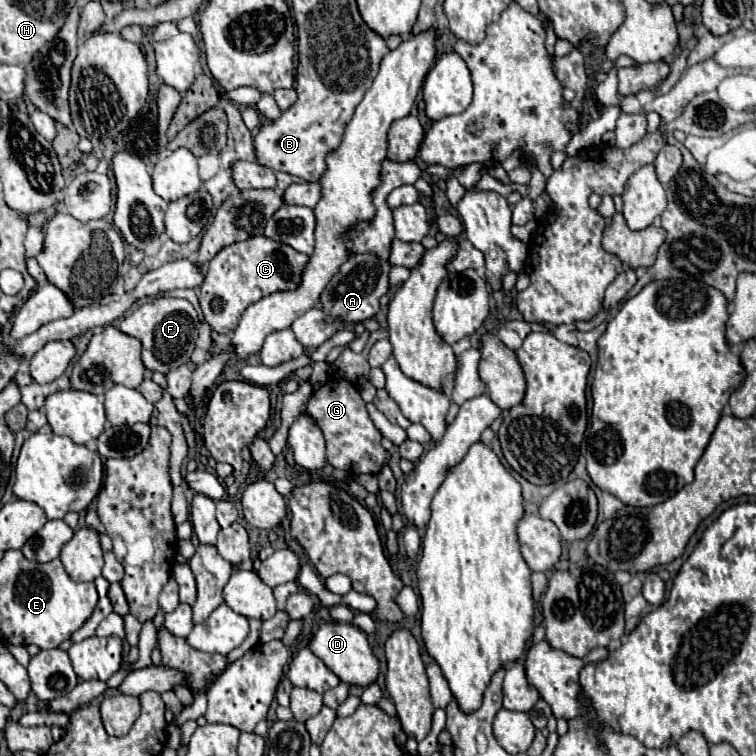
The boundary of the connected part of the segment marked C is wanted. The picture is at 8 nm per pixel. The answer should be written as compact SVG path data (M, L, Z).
M251 236L245 242L225 246L209 262L207 276L201 286L199 302L205 320L211 324L215 332L231 334L237 328L241 314L247 310L247 306L273 292L295 290L301 284L301 276L307 262L309 262L307 254L301 254L291 246L275 242L267 236Z

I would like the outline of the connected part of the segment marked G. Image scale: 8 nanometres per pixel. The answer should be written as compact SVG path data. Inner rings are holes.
M331 378L327 384L323 384L317 392L313 392L309 404L307 404L307 414L317 422L325 436L327 444L327 462L333 468L353 472L355 474L377 474L387 458L389 452L381 446L381 436L375 424L371 422L365 402L359 394L359 388L343 378Z

